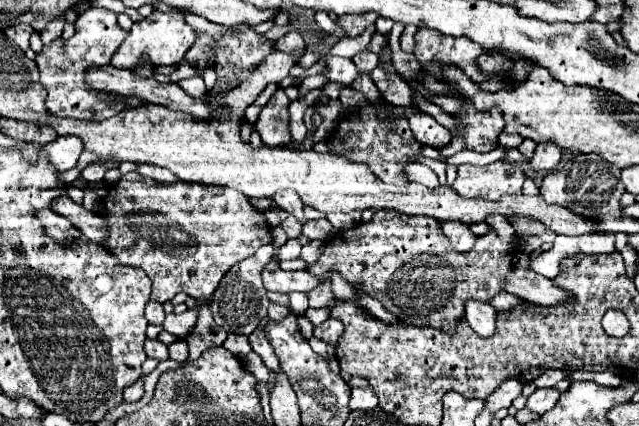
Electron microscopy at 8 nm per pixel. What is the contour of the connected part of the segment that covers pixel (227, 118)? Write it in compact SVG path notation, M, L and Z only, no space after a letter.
M273 50L265 62L261 62L249 76L247 80L243 80L235 90L227 90L221 92L219 98L213 98L213 106L217 106L217 102L223 102L227 106L225 110L217 110L215 108L215 120L213 122L203 122L193 118L191 114L185 112L175 112L169 110L165 106L157 106L157 104L147 104L147 106L139 106L139 108L125 108L123 112L105 118L103 122L93 122L93 120L73 120L73 118L45 118L49 126L55 128L55 132L59 134L75 134L81 140L85 140L85 150L99 154L99 156L117 156L121 162L135 162L135 164L155 164L155 166L163 166L169 168L177 178L181 178L183 182L205 182L205 184L217 184L217 186L231 186L237 188L239 192L243 192L249 198L271 198L277 190L283 188L291 188L295 192L299 192L301 200L305 206L311 206L319 212L351 212L351 210L365 210L365 208L391 208L403 214L423 214L423 216L431 216L439 222L447 222L447 220L459 220L465 224L473 224L473 222L483 222L489 214L499 212L503 216L509 214L523 214L523 216L531 216L541 220L549 230L553 230L555 234L567 234L567 236L581 236L581 234L593 234L597 230L597 222L591 218L579 218L577 214L573 214L571 210L557 206L557 204L547 204L541 196L527 196L525 204L521 204L521 208L517 210L509 210L505 206L499 206L497 202L489 202L489 200L469 200L469 198L461 198L451 186L439 186L439 190L429 190L417 182L409 182L405 186L393 186L393 184L385 184L379 178L375 178L375 174L365 166L365 164L355 164L349 162L347 158L335 156L331 152L327 154L317 154L315 150L311 152L297 152L297 150L289 150L289 148L259 148L253 150L251 146L247 146L241 138L241 130L239 130L239 118L243 116L245 108L251 106L257 96L265 90L265 86L269 82L279 84L289 70L297 64L299 56L295 54L285 54L279 50Z

